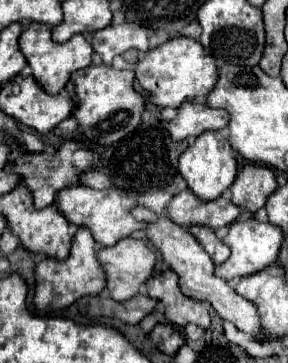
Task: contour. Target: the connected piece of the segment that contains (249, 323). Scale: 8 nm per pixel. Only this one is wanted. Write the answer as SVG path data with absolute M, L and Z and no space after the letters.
M136 208L136 218L148 222L148 228L146 228L148 238L162 252L164 262L180 276L180 290L186 296L196 298L196 300L204 300L204 302L212 304L212 308L220 314L222 320L232 322L238 330L246 332L248 336L252 336L252 338L262 336L260 334L262 332L262 324L260 324L260 314L258 314L256 304L250 302L250 300L246 300L246 298L242 298L240 294L236 294L228 286L228 282L224 278L218 278L214 274L214 262L212 262L212 258L208 256L208 252L204 252L204 248L198 244L198 240L184 226L178 226L170 218L156 216L148 208Z

